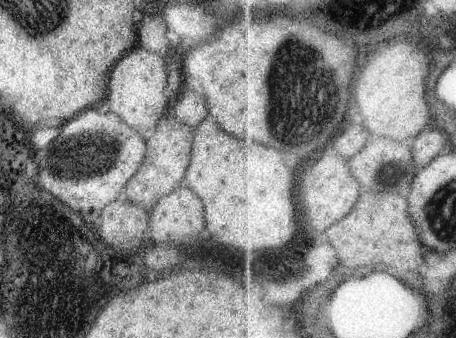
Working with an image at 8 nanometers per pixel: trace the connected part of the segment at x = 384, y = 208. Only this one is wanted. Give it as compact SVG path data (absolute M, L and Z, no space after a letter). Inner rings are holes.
M364 194L356 210L346 216L340 224L332 226L328 230L328 236L332 238L332 245L338 248L339 263L350 268L362 268L362 266L374 266L374 264L386 264L386 266L398 266L398 270L416 270L426 262L427 248L420 242L419 231L410 216L410 202L402 194Z

